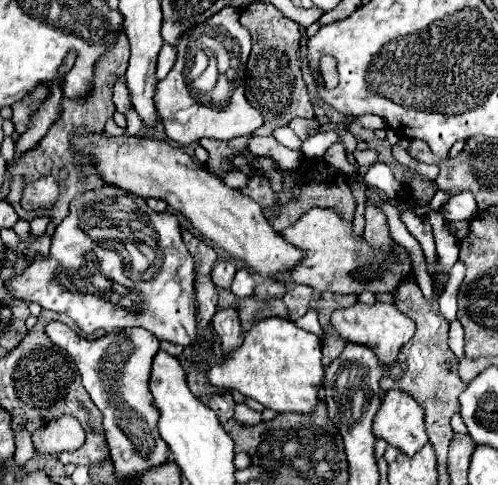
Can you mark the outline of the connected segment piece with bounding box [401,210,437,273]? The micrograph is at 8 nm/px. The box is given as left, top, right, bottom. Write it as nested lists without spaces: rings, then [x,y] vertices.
[[[403,211],[401,220],[406,225],[410,233],[416,238],[422,247],[428,272],[432,270],[437,260],[437,252],[431,226],[427,220],[417,217],[414,212]]]

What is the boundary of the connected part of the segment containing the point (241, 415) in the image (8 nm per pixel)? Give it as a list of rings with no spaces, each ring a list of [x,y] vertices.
[[[236,405],[234,417],[236,417],[236,421],[240,421],[244,425],[258,425],[262,421],[262,413],[258,413],[246,405]]]

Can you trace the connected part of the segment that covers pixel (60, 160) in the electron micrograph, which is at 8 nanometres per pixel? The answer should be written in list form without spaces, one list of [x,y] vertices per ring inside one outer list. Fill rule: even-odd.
[[[124,31],[116,33],[118,39],[116,43],[94,63],[94,79],[92,79],[92,91],[88,93],[88,97],[84,99],[62,99],[62,115],[60,119],[50,127],[50,131],[46,133],[46,137],[40,141],[40,145],[32,151],[28,151],[24,157],[20,157],[16,163],[10,165],[10,175],[12,175],[12,185],[10,185],[10,195],[8,201],[12,201],[16,213],[26,219],[32,221],[30,211],[24,211],[20,201],[22,201],[22,191],[30,181],[36,181],[40,177],[52,175],[58,181],[60,187],[60,195],[56,199],[56,203],[52,205],[52,209],[44,209],[44,215],[50,215],[50,219],[54,223],[60,223],[66,215],[68,215],[68,205],[70,201],[80,195],[82,191],[88,189],[100,189],[100,185],[106,185],[104,181],[100,181],[100,177],[96,177],[96,169],[92,169],[92,165],[88,165],[88,161],[80,161],[80,157],[76,157],[76,153],[72,153],[70,149],[70,137],[78,135],[78,133],[102,133],[104,131],[104,123],[108,117],[114,115],[114,103],[112,103],[112,85],[116,81],[116,75],[124,75],[126,67],[128,67],[128,57],[130,57],[130,49],[128,49],[128,39]]]

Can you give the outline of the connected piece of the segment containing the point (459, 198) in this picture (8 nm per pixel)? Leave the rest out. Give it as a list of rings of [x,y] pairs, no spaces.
[[[464,191],[464,193],[458,193],[458,195],[450,197],[448,201],[444,201],[442,207],[440,207],[440,213],[444,215],[444,219],[448,223],[452,223],[452,221],[472,221],[478,215],[478,207],[476,207],[472,193]]]

